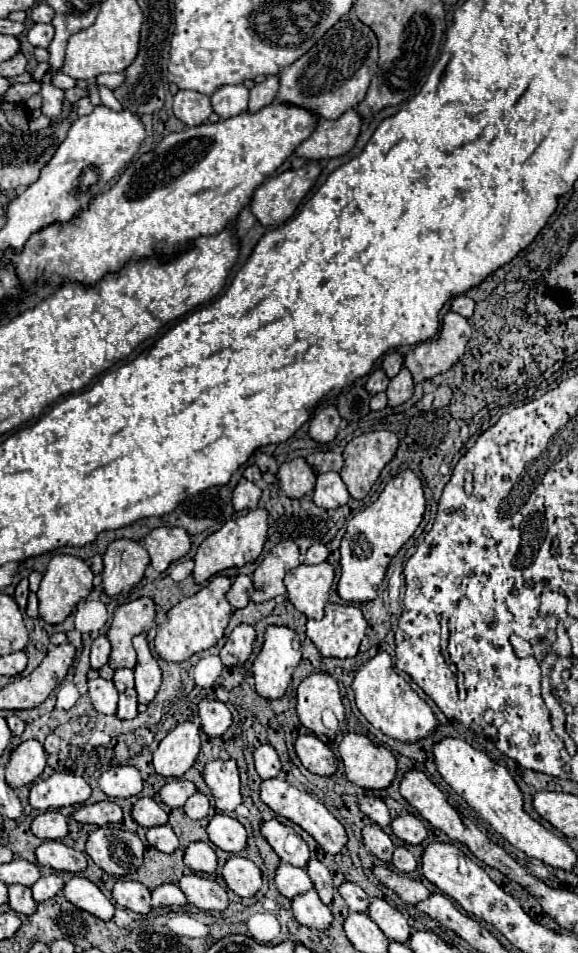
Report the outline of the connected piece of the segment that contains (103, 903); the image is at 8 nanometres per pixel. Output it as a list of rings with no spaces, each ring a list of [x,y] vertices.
[[[72,876],[64,886],[64,896],[78,908],[94,914],[100,920],[112,920],[114,904],[102,894],[102,890],[84,876]]]

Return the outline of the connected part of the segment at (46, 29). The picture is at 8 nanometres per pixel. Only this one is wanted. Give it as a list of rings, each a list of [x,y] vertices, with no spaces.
[[[34,24],[28,30],[28,42],[32,46],[40,46],[40,48],[48,48],[50,40],[54,38],[54,28],[50,24]]]

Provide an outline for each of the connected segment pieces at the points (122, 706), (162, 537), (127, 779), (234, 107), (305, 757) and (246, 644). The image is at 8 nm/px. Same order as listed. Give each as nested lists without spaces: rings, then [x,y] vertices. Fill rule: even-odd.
[[[134,688],[132,690],[126,690],[126,692],[120,694],[120,702],[118,702],[116,716],[120,720],[132,720],[138,714],[136,706],[138,706],[138,702],[136,702],[136,690]]]
[[[160,526],[154,528],[144,540],[142,546],[148,550],[152,568],[156,572],[164,572],[170,562],[180,560],[190,550],[190,538],[184,528],[168,528]]]
[[[116,766],[102,772],[100,790],[108,798],[132,798],[142,792],[142,778],[134,766]]]
[[[228,84],[212,94],[212,108],[220,118],[232,118],[248,110],[248,88],[244,84]]]
[[[304,734],[294,744],[296,754],[304,768],[318,776],[332,776],[338,770],[338,760],[334,752],[314,734]]]
[[[240,624],[232,630],[230,638],[220,650],[220,660],[224,666],[242,666],[252,654],[252,644],[256,640],[256,630],[250,624]]]

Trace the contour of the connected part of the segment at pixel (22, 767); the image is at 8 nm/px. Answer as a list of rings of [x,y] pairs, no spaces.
[[[38,740],[22,742],[6,764],[6,782],[14,790],[34,782],[46,766],[46,752]]]

